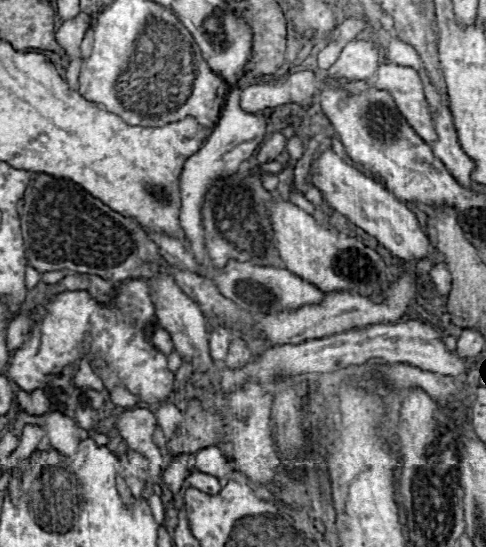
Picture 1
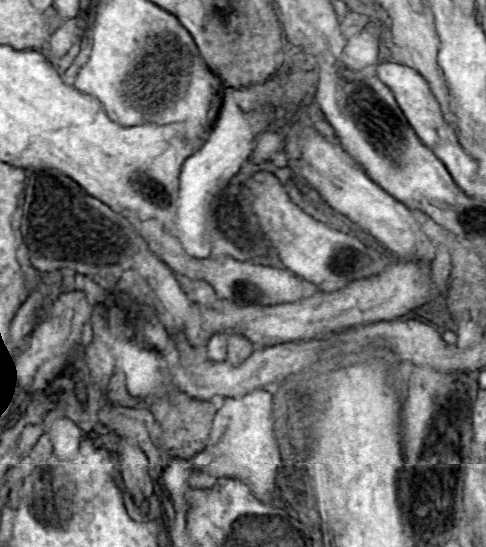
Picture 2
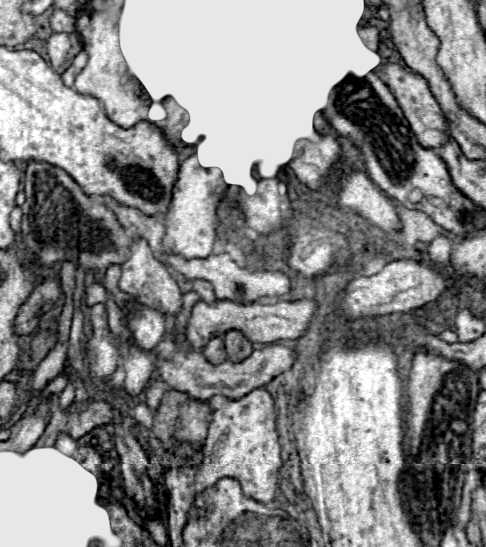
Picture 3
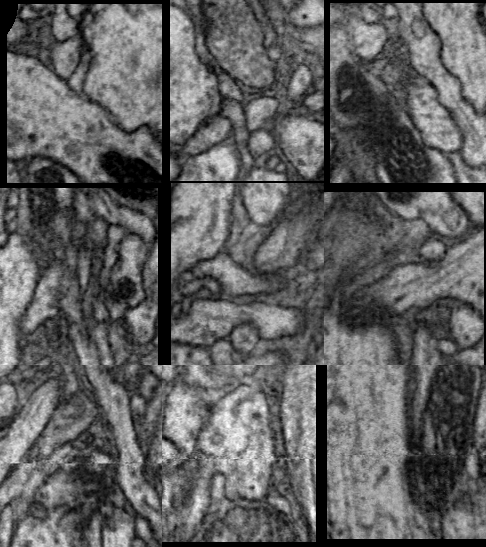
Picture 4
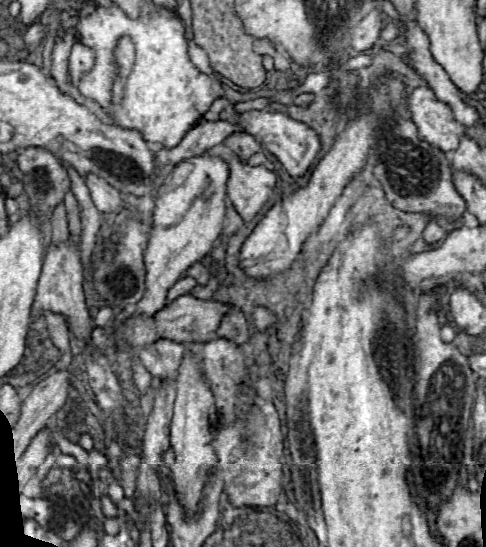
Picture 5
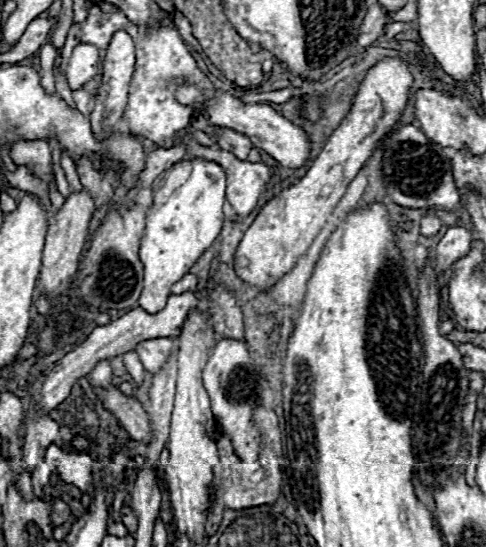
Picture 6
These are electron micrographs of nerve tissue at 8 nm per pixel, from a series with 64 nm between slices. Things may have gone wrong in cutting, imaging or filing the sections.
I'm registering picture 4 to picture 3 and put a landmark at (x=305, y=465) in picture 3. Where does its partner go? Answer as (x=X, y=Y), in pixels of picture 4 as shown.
(x=296, y=460)

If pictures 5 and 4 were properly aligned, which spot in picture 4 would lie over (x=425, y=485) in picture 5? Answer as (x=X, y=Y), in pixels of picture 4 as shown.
(x=428, y=476)

